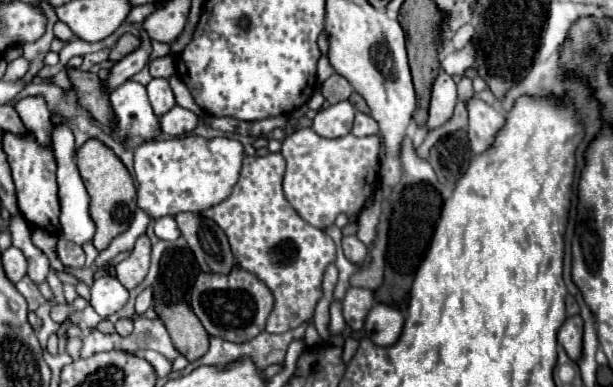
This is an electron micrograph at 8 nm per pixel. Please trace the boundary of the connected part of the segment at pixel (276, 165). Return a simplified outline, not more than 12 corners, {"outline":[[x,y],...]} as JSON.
{"outline":[[281,154],[247,156],[201,212],[275,296],[267,332],[313,318],[335,242],[283,194]]}

